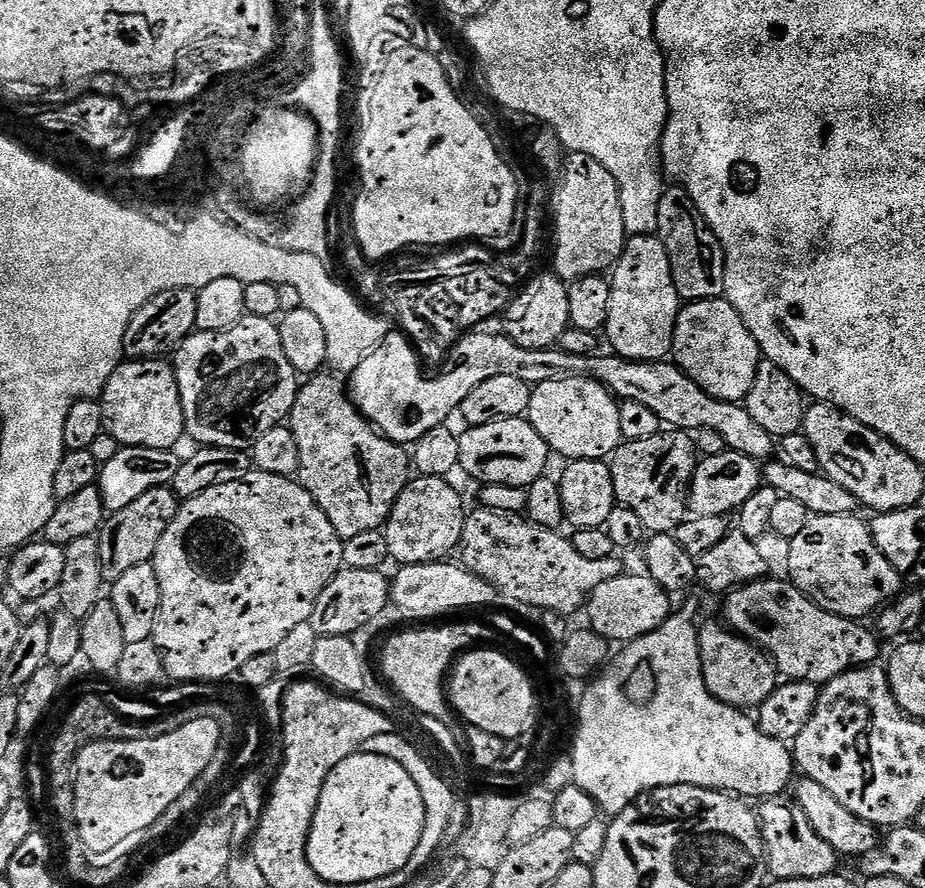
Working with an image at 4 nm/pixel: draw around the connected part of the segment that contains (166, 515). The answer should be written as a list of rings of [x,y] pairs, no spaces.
[[[165,486],[146,490],[146,494],[142,494],[142,498],[134,498],[134,502],[126,506],[126,510],[111,513],[98,533],[105,577],[112,578],[134,566],[149,563],[156,555],[158,542],[162,542],[162,534],[166,534],[166,526],[170,526],[170,522],[176,517],[181,503],[180,497],[171,487]]]

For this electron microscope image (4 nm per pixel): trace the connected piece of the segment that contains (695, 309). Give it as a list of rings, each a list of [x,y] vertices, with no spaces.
[[[726,298],[685,303],[674,330],[672,352],[678,367],[706,394],[733,402],[747,401],[762,359],[754,334],[750,334],[746,322]]]

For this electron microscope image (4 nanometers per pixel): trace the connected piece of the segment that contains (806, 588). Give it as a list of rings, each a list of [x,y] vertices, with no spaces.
[[[859,515],[843,516],[812,516],[808,525],[794,538],[790,546],[790,558],[786,565],[787,575],[796,589],[803,592],[808,599],[813,600],[820,608],[833,612],[835,616],[844,616],[847,620],[863,621],[863,616],[879,613],[889,602],[895,601],[901,595],[902,578],[890,566],[890,562],[878,550],[872,537],[871,527],[859,520]]]

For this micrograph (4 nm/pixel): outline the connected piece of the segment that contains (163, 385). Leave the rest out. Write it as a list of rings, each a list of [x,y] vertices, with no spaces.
[[[167,359],[128,360],[120,363],[106,382],[99,401],[106,431],[123,447],[175,449],[176,443],[185,439],[178,378],[175,367]]]

